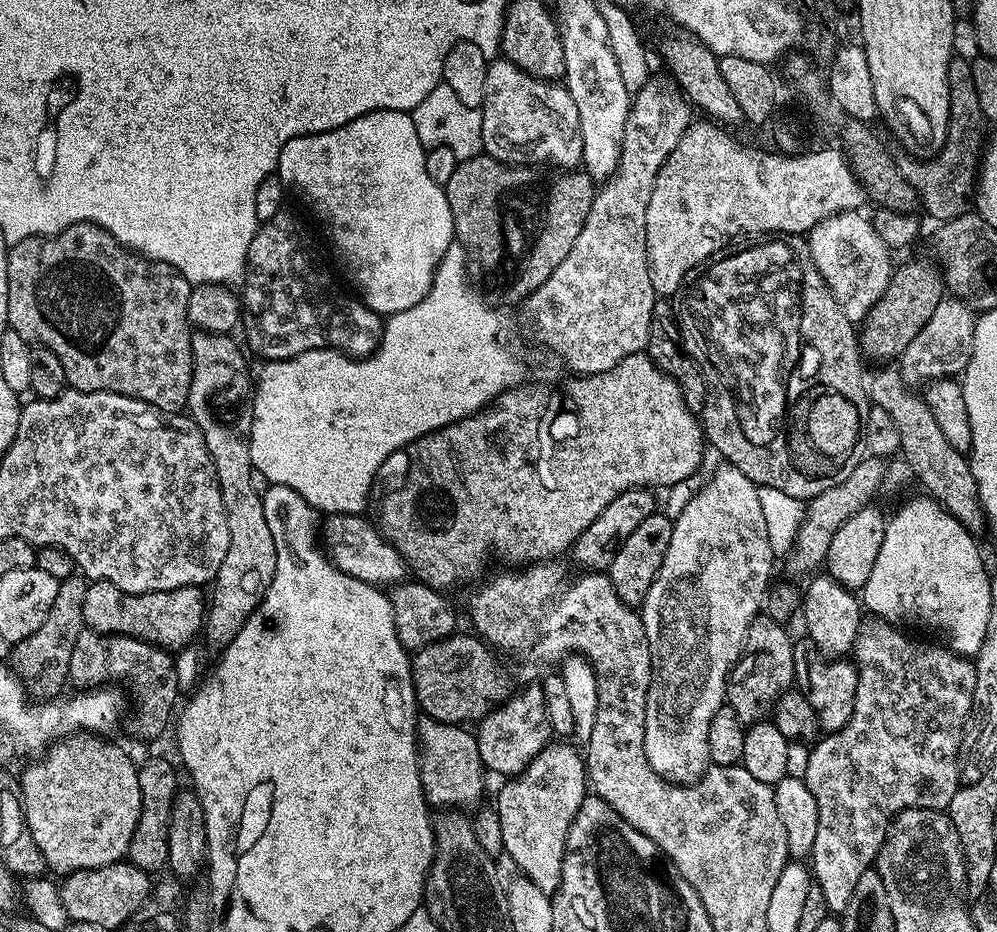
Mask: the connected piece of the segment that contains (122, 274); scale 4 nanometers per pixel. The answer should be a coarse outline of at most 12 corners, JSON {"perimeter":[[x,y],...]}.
{"perimeter":[[96,224],[8,250],[68,388],[188,407],[193,285]]}

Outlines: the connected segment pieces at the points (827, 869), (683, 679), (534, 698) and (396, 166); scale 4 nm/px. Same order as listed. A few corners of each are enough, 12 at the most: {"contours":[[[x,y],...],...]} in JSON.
{"contours":[[[879,618],[811,745],[810,871],[843,914],[892,817],[947,809],[976,666]],[[719,468],[639,609],[644,749],[710,767],[710,722],[774,557],[758,485]],[[539,683],[513,691],[474,735],[489,773],[520,775],[554,736]],[[409,113],[290,138],[275,175],[359,299],[410,310],[454,243]]]}

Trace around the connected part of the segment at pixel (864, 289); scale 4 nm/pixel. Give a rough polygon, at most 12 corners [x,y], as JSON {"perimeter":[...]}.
{"perimeter":[[860,210],[822,221],[816,269],[842,314],[868,319],[893,249]]}

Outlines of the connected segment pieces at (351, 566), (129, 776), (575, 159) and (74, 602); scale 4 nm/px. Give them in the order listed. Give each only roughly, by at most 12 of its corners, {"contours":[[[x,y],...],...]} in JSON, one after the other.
{"contours":[[[367,515],[327,517],[332,565],[367,584],[405,579],[398,550]],[[90,732],[18,776],[44,863],[59,874],[128,855],[137,765]],[[486,70],[482,148],[503,164],[582,164],[563,83]],[[61,580],[46,622],[11,645],[10,667],[37,701],[69,683],[86,628],[89,581]]]}

